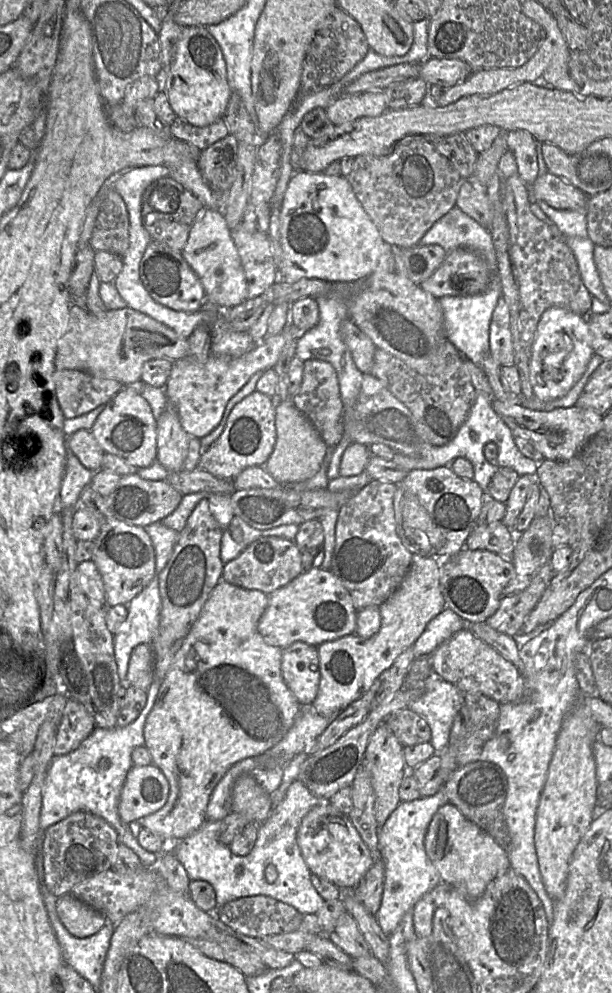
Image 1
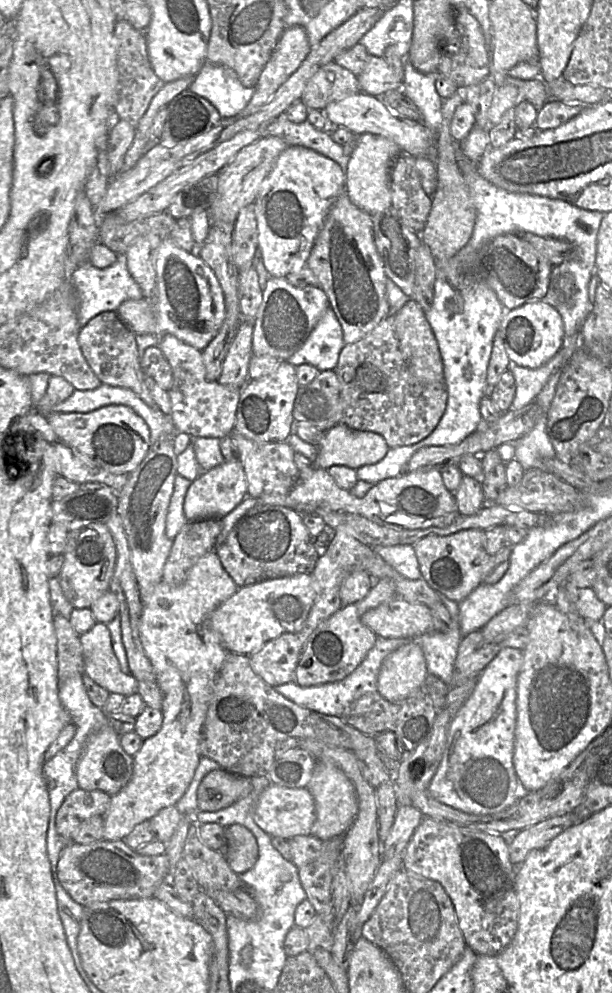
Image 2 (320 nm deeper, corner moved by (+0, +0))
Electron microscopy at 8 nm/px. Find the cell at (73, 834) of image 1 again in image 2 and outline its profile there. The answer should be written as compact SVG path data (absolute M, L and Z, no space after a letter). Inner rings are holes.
M78 788L72 791L63 801L56 814L56 830L64 845L73 842L72 836L82 821L92 816L102 816L109 808L111 796L101 790L87 791Z

